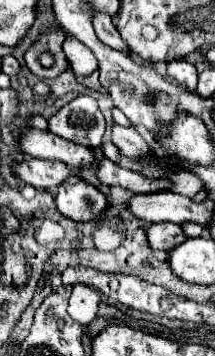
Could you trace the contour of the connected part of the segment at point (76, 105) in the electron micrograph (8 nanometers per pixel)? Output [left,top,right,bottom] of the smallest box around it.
[47,95,107,149]

